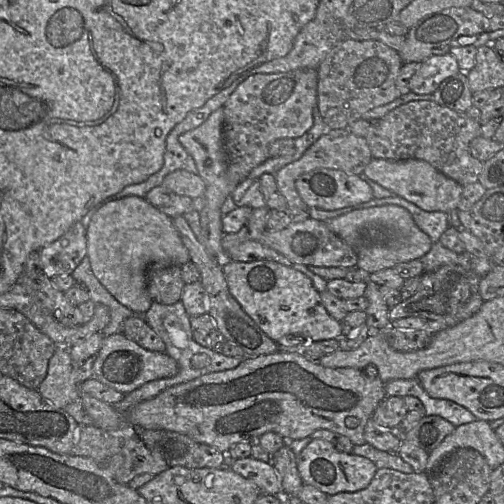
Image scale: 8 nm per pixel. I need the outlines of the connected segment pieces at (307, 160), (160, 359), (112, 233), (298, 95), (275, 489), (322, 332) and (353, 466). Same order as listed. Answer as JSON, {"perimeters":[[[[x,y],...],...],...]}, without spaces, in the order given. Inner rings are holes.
{"perimeters":[[[[347,129],[331,130],[328,134],[321,136],[300,159],[281,168],[274,177],[288,208],[308,210],[309,208],[301,199],[295,186],[299,176],[320,168],[340,170],[350,175],[360,176],[372,158],[366,138],[356,136]]],[[[122,333],[103,338],[92,369],[92,378],[124,395],[153,380],[170,378],[177,374],[178,363],[165,352],[153,352],[139,346]]],[[[127,196],[100,207],[86,228],[86,239],[93,274],[118,302],[134,314],[143,315],[153,303],[146,280],[152,265],[182,266],[190,261],[173,219],[138,196]]],[[[298,69],[285,73],[255,74],[242,82],[223,106],[223,146],[228,156],[228,179],[236,184],[270,158],[269,145],[281,138],[298,138],[313,126],[313,110],[317,106],[317,69]]],[[[252,457],[232,460],[230,469],[255,483],[262,494],[282,495],[280,477],[272,465]]],[[[225,252],[222,267],[231,295],[272,340],[278,342],[286,335],[303,335],[306,342],[340,339],[340,322],[327,312],[312,281],[302,272],[268,260],[231,261]]],[[[313,439],[296,457],[296,462],[303,482],[327,495],[357,492],[366,488],[378,469],[371,460],[352,453],[340,452],[330,442],[322,439]]]]}

